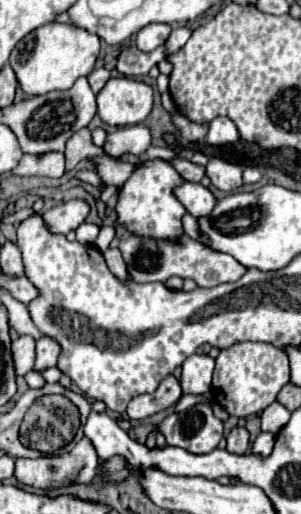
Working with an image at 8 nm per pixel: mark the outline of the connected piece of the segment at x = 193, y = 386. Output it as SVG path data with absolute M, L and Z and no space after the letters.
M193 355L183 363L181 387L183 393L209 393L211 391L211 375L215 361L209 355Z

